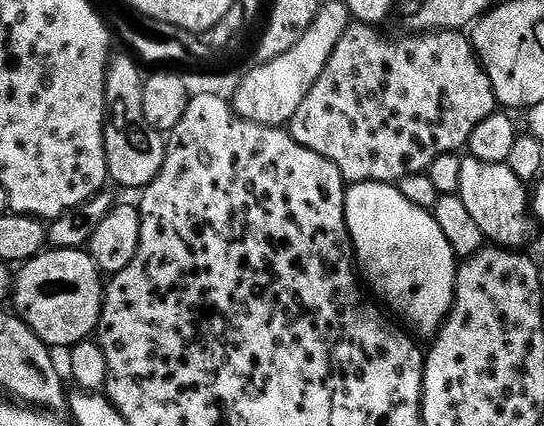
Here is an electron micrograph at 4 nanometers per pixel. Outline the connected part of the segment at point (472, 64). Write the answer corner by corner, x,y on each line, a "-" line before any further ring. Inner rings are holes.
351,23
351,24
350,24
350,25
349,25
349,26
348,26
348,27
347,27
347,31
343,31
343,35
342,35
342,36
341,36
341,38
340,38
340,39
339,39
339,43
335,43
335,51
331,51
331,59
327,59
327,67
323,67
323,75
319,75
319,79
315,79
315,87
311,87
311,91
307,91
307,99
303,99
303,103
299,103
299,111
295,111
295,115
294,115
294,116
293,116
293,117
292,117
292,119
290,119
290,121
289,121
289,123
288,123
288,126
287,126
287,128
288,128
288,130
289,130
289,133
290,133
290,135
291,135
291,136
293,136
293,138
294,138
294,139
295,139
295,143
299,143
299,144
300,144
300,145
302,145
302,146
303,146
303,147
307,147
307,148
308,148
308,149
310,149
310,150
311,150
311,151
315,151
315,155
323,155
323,159
331,159
331,163
335,163
335,167
339,167
339,171
340,171
340,172
341,172
341,174
342,174
342,175
343,175
343,179
344,179
344,180
345,180
345,182
347,182
347,183
360,183
360,182
363,182
363,181
383,181
383,182
386,182
386,183
396,183
396,182
398,182
398,181
402,181
402,179
404,179
404,178
405,178
405,177
406,177
406,175
407,175
407,174
408,174
408,173
424,173
424,172
426,172
426,171
428,171
428,170
429,170
429,168
430,168
430,167
431,167
431,163
435,163
435,159
439,159
439,155
443,155
443,154
444,154
444,153
455,153
455,152
458,152
458,151
461,151
461,150
464,150
464,149
465,149
465,148
466,148
466,146
468,146
468,143
469,143
469,140
470,140
470,139
471,139
471,131
475,131
475,127
479,127
479,123
483,123
483,119
487,119
487,118
488,118
488,117
490,117
490,116
491,116
491,114
492,114
492,113
496,113
496,112
498,112
498,109
499,109
499,106
498,106
498,104
497,104
497,96
496,96
496,95
495,95
495,91
494,91
494,90
493,90
493,88
492,88
492,87
491,87
491,79
490,79
490,78
489,78
489,77
488,77
488,75
486,75
486,74
485,74
485,68
483,68
483,67
482,67
482,66
481,66
481,62
480,62
480,61
478,61
478,60
477,60
477,52
476,52
476,51
474,51
474,49
473,49
473,43
472,43
472,40
470,40
470,38
469,38
469,37
468,37
468,36
466,36
466,34
465,34
465,33
464,33
464,32
461,32
461,31
425,31
425,32
422,32
422,33
421,33
421,34
420,34
420,35
413,35
413,36
417,36
417,37
401,37
401,38
399,38
399,39
398,39
398,41
396,41
396,39
395,39
395,38
393,38
393,37
384,37
384,35
383,35
383,34
381,34
381,33
380,33
380,31
379,31
379,30
380,30
380,28
378,28
378,26
377,26
377,25
367,25
367,24
364,24
364,23

